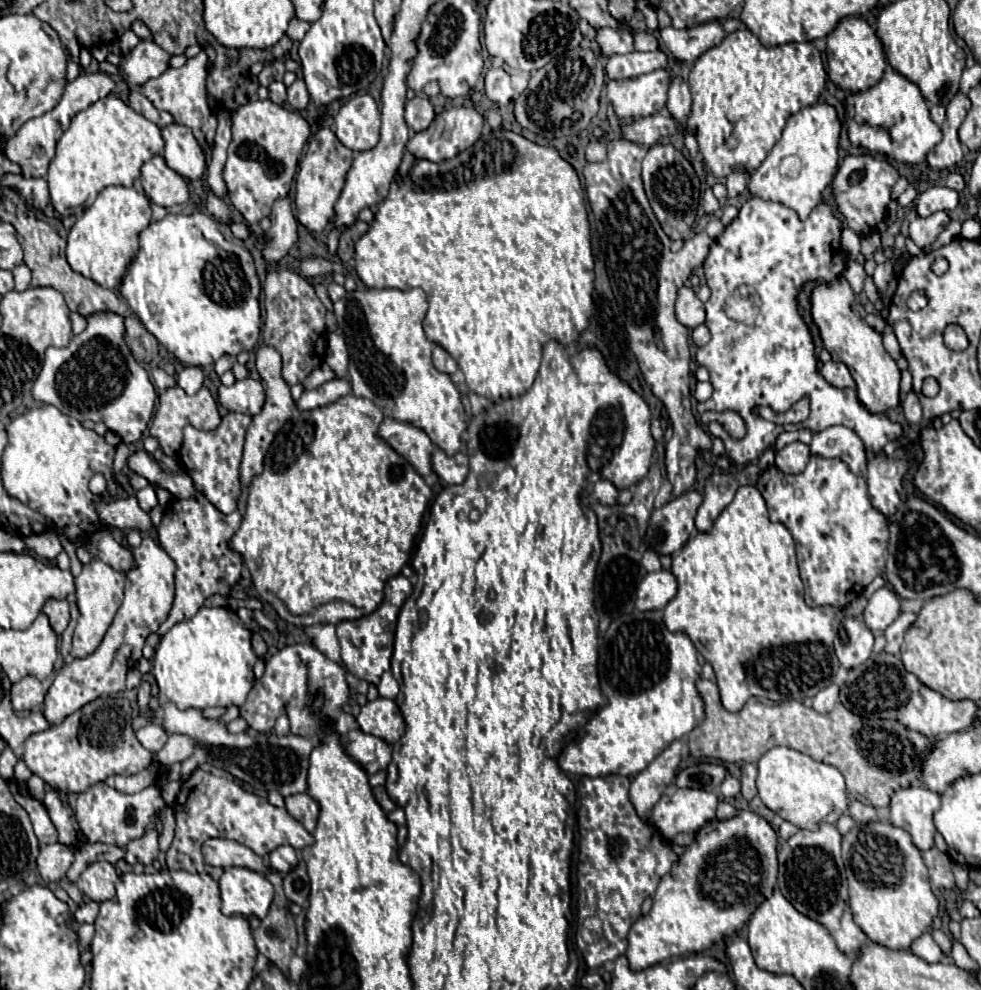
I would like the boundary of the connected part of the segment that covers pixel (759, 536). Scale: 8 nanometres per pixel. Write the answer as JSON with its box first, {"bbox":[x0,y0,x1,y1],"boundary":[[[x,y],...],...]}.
{"bbox":[664,485,842,711],"boundary":[[[744,485],[736,491],[734,501],[720,513],[720,517],[714,521],[712,531],[708,533],[698,533],[692,541],[688,541],[676,555],[672,561],[672,573],[678,581],[678,593],[676,597],[664,607],[664,623],[670,631],[682,631],[686,633],[692,643],[696,645],[696,649],[706,657],[706,661],[714,667],[716,673],[716,681],[720,687],[720,697],[722,697],[722,705],[728,711],[740,711],[746,701],[750,697],[766,697],[770,701],[784,701],[784,699],[796,699],[796,701],[804,701],[806,697],[814,697],[818,691],[826,689],[832,683],[834,673],[840,669],[838,659],[834,657],[834,637],[838,635],[838,625],[842,619],[842,613],[836,607],[808,607],[804,603],[804,585],[800,581],[798,575],[798,565],[796,565],[796,551],[794,551],[794,539],[790,535],[790,531],[780,525],[780,523],[772,523],[768,519],[768,509],[764,503],[762,493],[754,487],[754,485]]]}

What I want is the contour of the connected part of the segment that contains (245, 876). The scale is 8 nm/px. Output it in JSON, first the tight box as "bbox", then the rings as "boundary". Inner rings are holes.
{"bbox":[220,867,274,919],"boundary":[[[230,867],[220,877],[220,895],[224,915],[240,913],[244,917],[256,915],[262,919],[272,903],[274,887],[256,871],[246,867]]]}

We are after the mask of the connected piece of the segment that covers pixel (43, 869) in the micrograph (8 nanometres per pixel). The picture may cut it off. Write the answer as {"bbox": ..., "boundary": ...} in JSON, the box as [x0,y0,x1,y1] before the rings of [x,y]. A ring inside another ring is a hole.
{"bbox":[38,843,74,883],"boundary":[[[52,843],[52,845],[42,847],[40,857],[38,857],[38,871],[44,883],[60,881],[72,863],[74,863],[72,849],[62,843]]]}

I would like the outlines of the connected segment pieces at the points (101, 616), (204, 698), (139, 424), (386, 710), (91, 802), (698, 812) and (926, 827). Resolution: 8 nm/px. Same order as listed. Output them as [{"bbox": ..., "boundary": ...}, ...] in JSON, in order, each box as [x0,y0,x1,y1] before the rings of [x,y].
[{"bbox":[70,559,126,657],"boundary":[[[98,559],[84,565],[82,573],[76,577],[76,599],[78,599],[80,617],[78,617],[78,623],[74,629],[72,651],[70,651],[72,657],[88,657],[90,653],[94,653],[98,649],[106,629],[110,627],[110,623],[112,623],[120,603],[122,603],[124,581],[126,581],[124,573],[114,571],[110,565],[106,565]]]},{"bbox":[154,607,256,709],"boundary":[[[202,607],[194,617],[176,623],[162,635],[154,655],[154,677],[160,695],[178,709],[206,709],[242,705],[252,689],[256,655],[252,651],[252,631],[228,607]]]},{"bbox":[32,313,156,443],"boundary":[[[94,313],[86,317],[86,329],[70,339],[66,347],[48,347],[42,371],[32,387],[32,397],[54,405],[76,421],[102,421],[118,433],[124,443],[140,441],[154,415],[156,389],[142,363],[138,363],[124,341],[124,317],[118,313]]]},{"bbox":[356,697,406,745],"boundary":[[[378,697],[376,701],[368,701],[360,709],[356,721],[360,723],[364,733],[382,737],[390,745],[396,743],[406,729],[398,705],[392,699],[384,699],[384,697]]]},{"bbox":[76,783,166,847],"boundary":[[[98,783],[90,787],[86,793],[80,793],[76,797],[76,817],[80,823],[80,829],[90,843],[108,843],[108,845],[118,845],[124,847],[128,841],[142,837],[146,825],[150,821],[158,821],[158,831],[162,829],[162,819],[156,817],[160,809],[164,809],[166,803],[162,799],[162,789],[160,783],[152,783],[150,787],[142,789],[140,793],[126,795],[116,791],[114,787],[108,787],[106,783]]]},{"bbox":[652,789,718,839],"boundary":[[[676,789],[672,795],[662,795],[652,809],[652,823],[664,839],[678,833],[694,833],[706,821],[716,817],[718,799],[704,789]]]},{"bbox":[890,785,940,851],"boundary":[[[914,785],[894,793],[890,803],[890,823],[906,829],[920,851],[934,847],[934,813],[940,809],[940,795]]]}]

